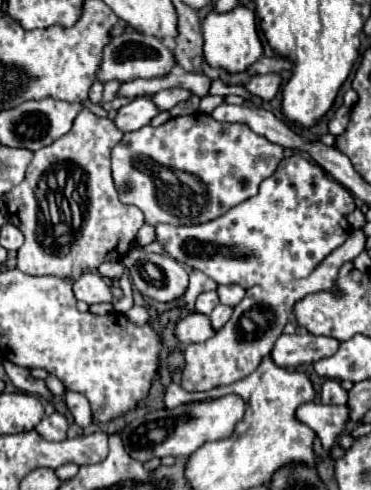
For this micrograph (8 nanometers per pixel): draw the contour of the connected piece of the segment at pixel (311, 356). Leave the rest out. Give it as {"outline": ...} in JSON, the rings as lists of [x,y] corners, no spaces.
{"outline":[[[282,334],[278,342],[274,344],[270,358],[286,368],[286,366],[298,366],[306,362],[318,362],[322,358],[328,358],[336,354],[340,342],[336,338],[328,336],[314,336],[314,334]]]}

